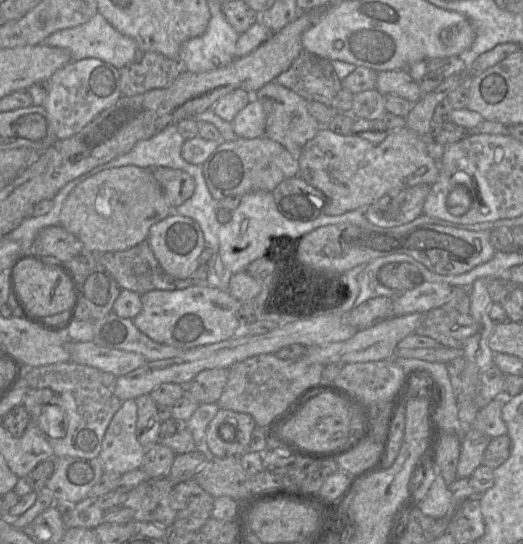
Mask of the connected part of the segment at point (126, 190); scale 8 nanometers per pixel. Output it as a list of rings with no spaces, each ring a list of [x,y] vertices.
[[[126,165],[102,170],[77,184],[64,201],[59,225],[76,236],[86,252],[127,250],[147,240],[150,227],[171,213],[151,169]]]

